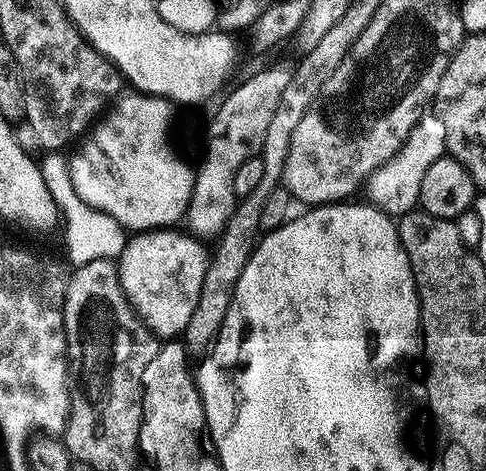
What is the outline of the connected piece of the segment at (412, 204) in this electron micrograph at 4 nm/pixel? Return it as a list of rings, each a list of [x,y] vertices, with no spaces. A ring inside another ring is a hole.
[[[423,115],[414,124],[413,131],[410,132],[396,156],[388,159],[364,182],[365,200],[374,208],[389,213],[395,219],[401,217],[403,213],[411,213],[418,205],[420,183],[424,180],[428,167],[432,167],[436,159],[445,156],[447,156],[446,140],[440,119],[437,115]]]

